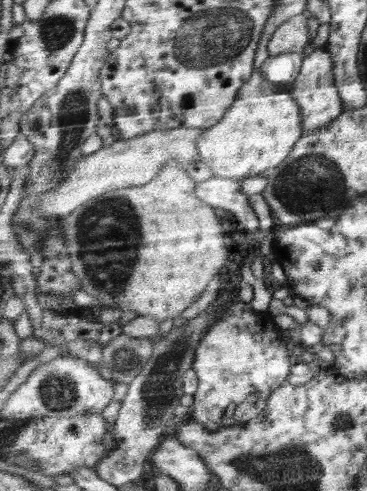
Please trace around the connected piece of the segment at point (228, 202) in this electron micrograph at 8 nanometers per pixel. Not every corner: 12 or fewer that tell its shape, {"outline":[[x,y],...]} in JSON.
{"outline":[[214,175],[196,194],[234,213],[245,230],[258,232],[260,218],[241,179]]}

